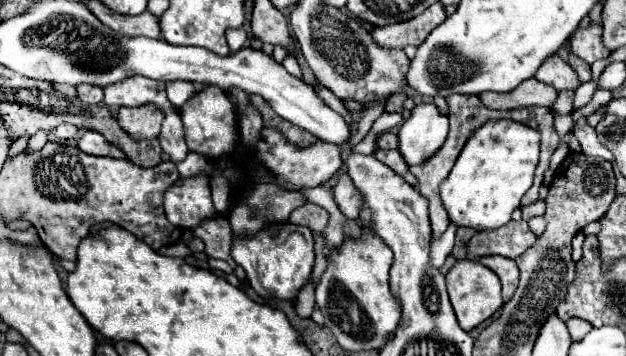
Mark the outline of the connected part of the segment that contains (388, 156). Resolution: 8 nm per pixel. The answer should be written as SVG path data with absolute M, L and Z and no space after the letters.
M377 148L377 150L375 150L375 158L381 160L381 162L385 162L391 170L395 170L395 172L397 172L401 178L405 178L409 184L417 186L417 180L413 180L413 174L409 172L409 166L405 164L403 156L401 156L397 150L381 150L381 148Z

